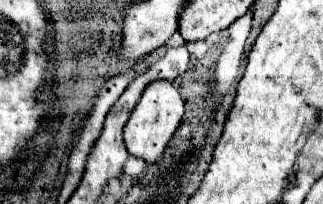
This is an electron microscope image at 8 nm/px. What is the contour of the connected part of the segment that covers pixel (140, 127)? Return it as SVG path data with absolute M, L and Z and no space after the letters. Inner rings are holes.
M167 80L151 82L143 90L137 106L133 108L133 112L125 124L123 140L125 140L129 154L143 158L147 164L155 164L163 156L173 132L181 124L181 118L183 118L183 100L181 100L177 88Z

